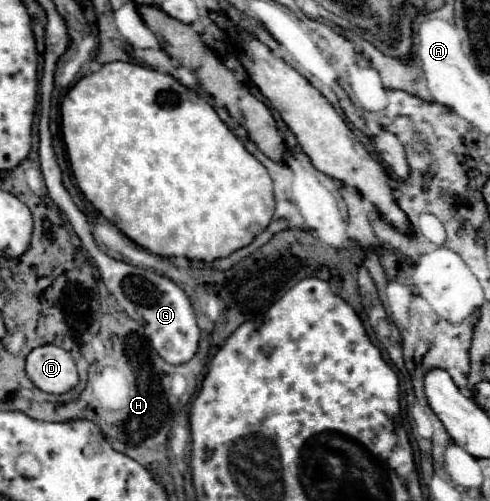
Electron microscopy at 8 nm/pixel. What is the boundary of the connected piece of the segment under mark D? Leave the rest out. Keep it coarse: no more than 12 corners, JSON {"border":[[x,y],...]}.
{"border":[[58,345],[28,353],[26,373],[46,393],[78,383],[70,353]]}

